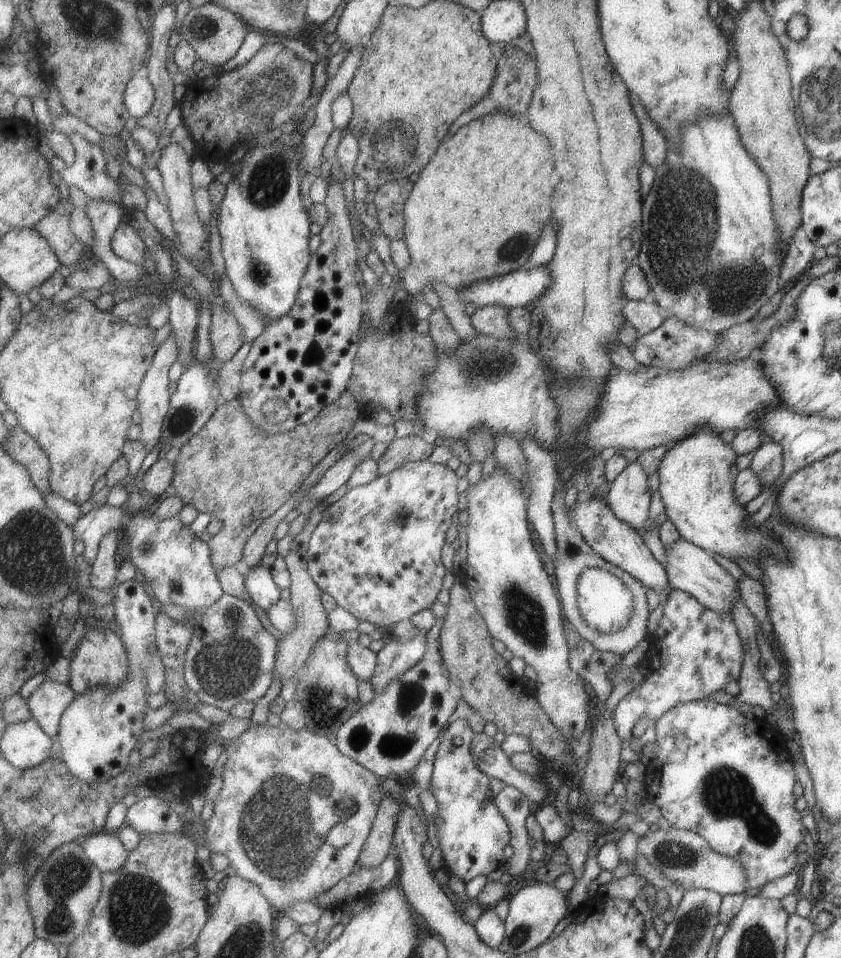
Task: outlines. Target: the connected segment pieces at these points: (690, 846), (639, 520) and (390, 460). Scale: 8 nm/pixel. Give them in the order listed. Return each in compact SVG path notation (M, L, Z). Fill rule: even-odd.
M654 827L639 837L636 850L643 854L646 862L653 868L659 870L670 881L681 885L685 891L707 889L724 896L744 892L746 889L746 878L738 861L715 852L702 836L694 832L673 827L664 831Z
M629 462L612 480L609 491L603 496L613 514L638 532L646 522L650 503L647 477L639 462Z
M412 434L406 437L394 438L376 461L378 474L387 474L405 463L424 461L433 449L432 444L427 443L417 435Z

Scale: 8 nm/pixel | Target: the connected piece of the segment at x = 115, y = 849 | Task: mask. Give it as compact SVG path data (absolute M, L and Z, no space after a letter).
M100 831L79 841L84 855L100 872L121 868L128 852L114 833Z

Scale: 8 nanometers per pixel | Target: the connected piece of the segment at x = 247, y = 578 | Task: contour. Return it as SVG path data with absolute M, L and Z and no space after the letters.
M260 563L247 570L243 577L244 590L249 593L254 605L266 611L277 602L280 588L273 582L269 567Z

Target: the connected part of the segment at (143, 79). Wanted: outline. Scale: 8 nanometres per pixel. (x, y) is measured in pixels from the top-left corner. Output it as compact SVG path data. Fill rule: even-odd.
M144 72L132 76L122 94L123 104L130 116L143 116L154 101L154 90Z

